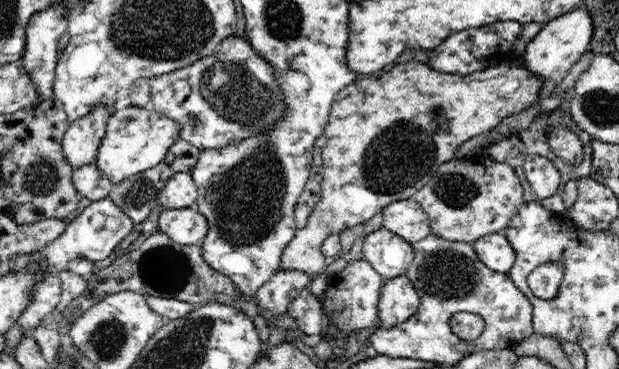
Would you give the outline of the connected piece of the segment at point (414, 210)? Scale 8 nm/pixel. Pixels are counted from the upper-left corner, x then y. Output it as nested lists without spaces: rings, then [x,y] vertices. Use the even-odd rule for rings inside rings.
[[[414,197],[393,201],[381,213],[382,227],[402,236],[408,243],[418,243],[431,233],[429,217]]]

